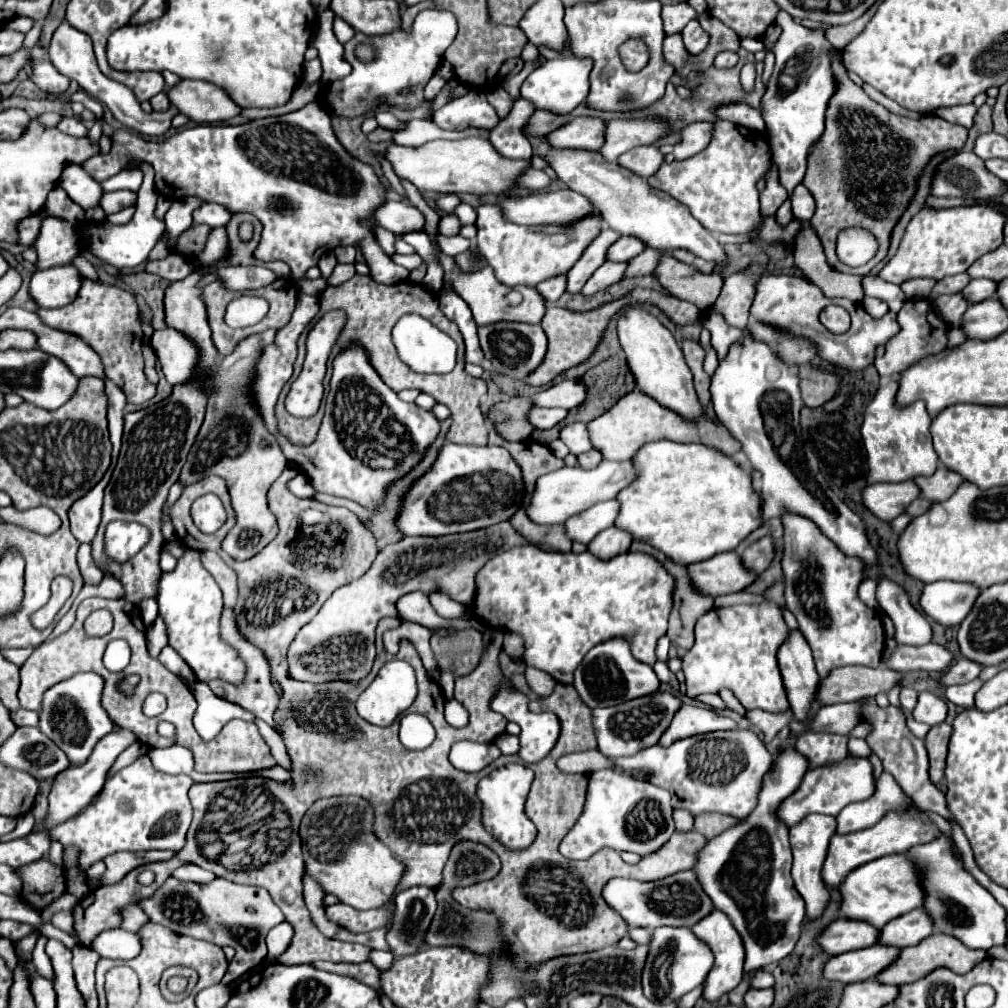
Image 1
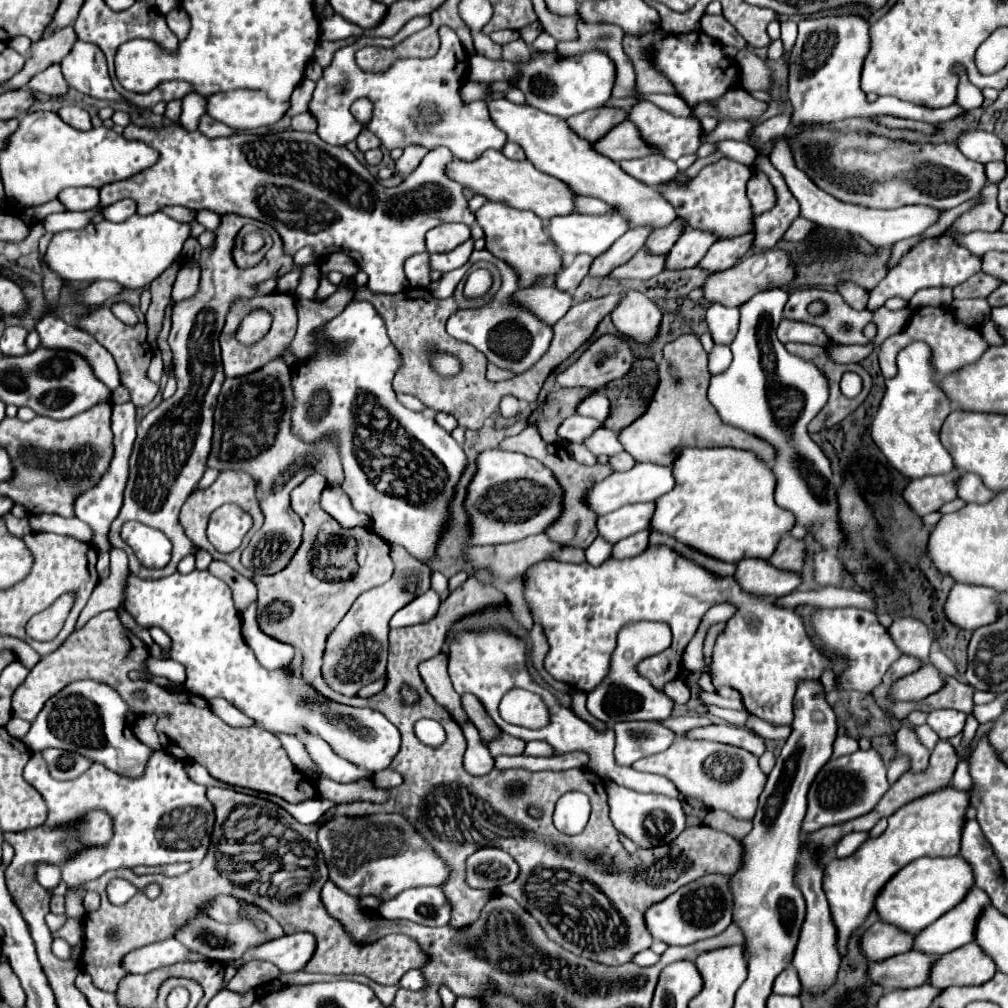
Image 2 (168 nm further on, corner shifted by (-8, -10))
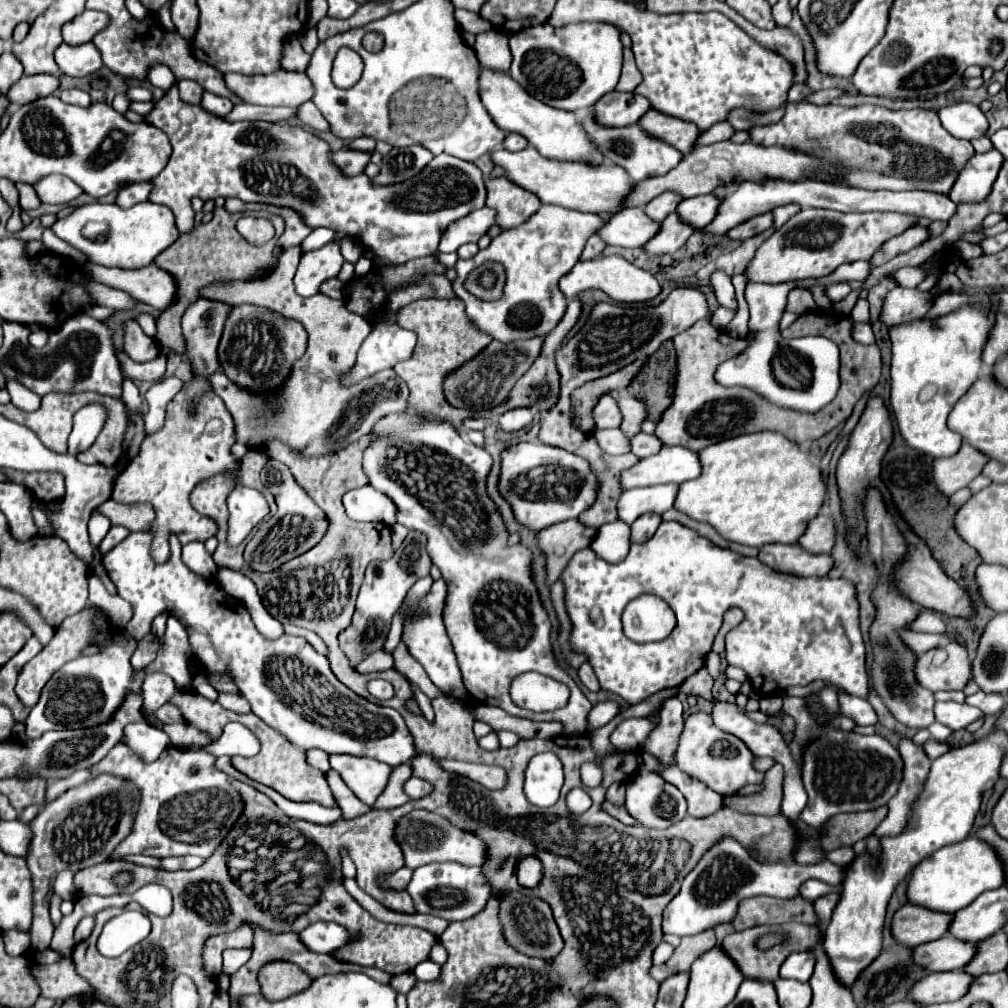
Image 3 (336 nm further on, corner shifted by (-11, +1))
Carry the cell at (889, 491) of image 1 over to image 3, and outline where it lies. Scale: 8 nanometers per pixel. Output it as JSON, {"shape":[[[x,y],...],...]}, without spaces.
{"shape":[[[962,443],[960,451],[952,457],[942,457],[934,461],[934,481],[944,495],[954,495],[958,489],[966,487],[972,479],[976,479],[990,457],[976,447]]]}

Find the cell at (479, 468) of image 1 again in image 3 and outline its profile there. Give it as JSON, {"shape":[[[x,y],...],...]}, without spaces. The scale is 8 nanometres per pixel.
{"shape":[[[518,443],[502,453],[500,491],[510,501],[516,519],[540,531],[554,523],[576,519],[586,511],[596,501],[598,481],[590,463],[580,455],[546,443]]]}

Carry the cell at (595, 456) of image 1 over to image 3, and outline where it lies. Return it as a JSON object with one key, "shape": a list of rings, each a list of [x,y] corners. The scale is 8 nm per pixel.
{"shape":[[[638,433],[636,437],[632,437],[632,451],[636,453],[636,457],[644,459],[650,455],[656,455],[662,449],[662,441],[656,439],[656,435],[646,435],[646,433]]]}

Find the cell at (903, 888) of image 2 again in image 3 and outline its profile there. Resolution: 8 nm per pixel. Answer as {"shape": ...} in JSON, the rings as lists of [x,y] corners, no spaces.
{"shape":[[[970,837],[960,843],[952,843],[938,849],[914,867],[908,885],[908,901],[916,905],[928,905],[928,909],[956,913],[968,907],[984,891],[998,889],[1004,883],[1006,871],[996,849],[978,837]]]}

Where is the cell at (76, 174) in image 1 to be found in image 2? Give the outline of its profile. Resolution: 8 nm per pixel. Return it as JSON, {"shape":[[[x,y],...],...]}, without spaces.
{"shape":[[[91,186],[65,188],[65,192],[61,192],[59,200],[65,204],[67,210],[91,210],[91,208],[99,206],[99,190],[91,188]]]}

